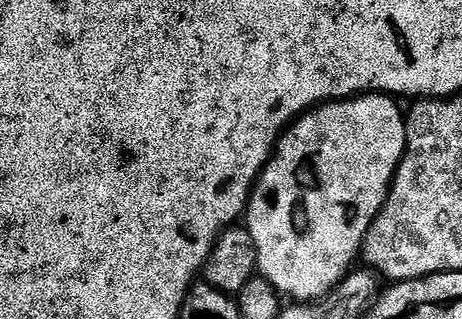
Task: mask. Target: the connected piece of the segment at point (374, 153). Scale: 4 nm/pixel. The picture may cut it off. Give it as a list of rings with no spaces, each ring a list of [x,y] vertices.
[[[378,92],[356,94],[353,98],[340,98],[334,102],[325,102],[321,106],[299,115],[280,134],[279,143],[275,145],[275,153],[271,155],[271,159],[267,161],[267,167],[259,173],[255,187],[251,189],[251,199],[247,202],[245,211],[245,225],[247,231],[253,236],[253,244],[257,244],[258,273],[275,289],[276,294],[284,299],[291,298],[287,300],[294,300],[296,303],[318,302],[330,290],[334,290],[342,282],[343,277],[356,265],[365,236],[385,204],[387,193],[391,190],[391,182],[395,179],[395,173],[407,147],[407,119],[404,111],[402,109],[399,111],[398,104],[400,105],[392,95]]]

